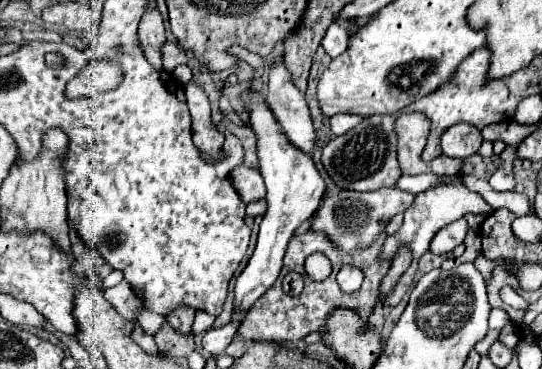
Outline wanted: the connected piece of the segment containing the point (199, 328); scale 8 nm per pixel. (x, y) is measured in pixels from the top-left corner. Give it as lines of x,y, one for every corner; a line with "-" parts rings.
198,311
196,313
196,319
194,319
194,333
200,335
200,333
208,331
212,327
212,323
214,323
214,317
212,315
208,315
204,311

